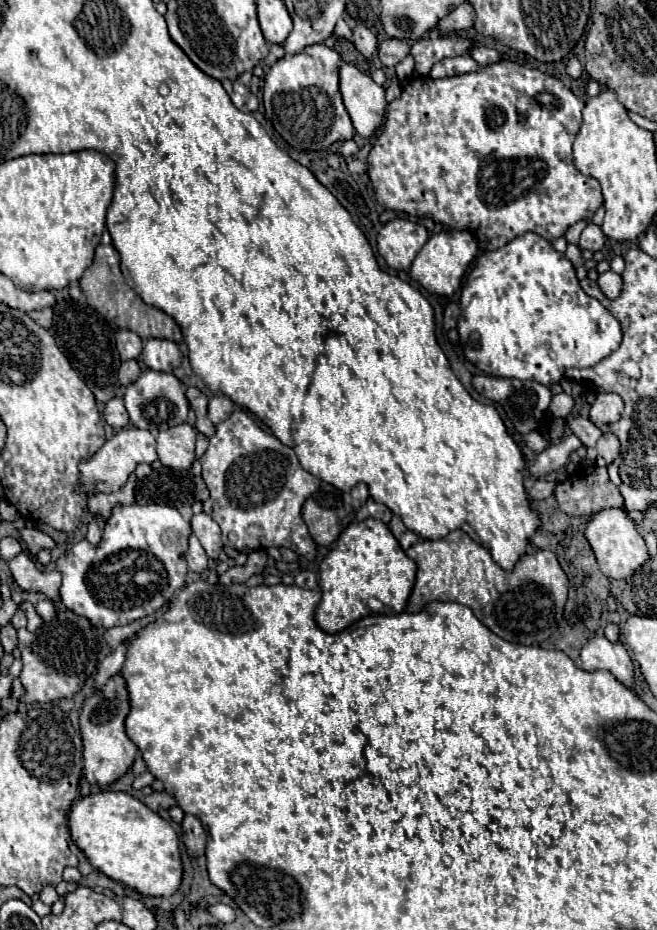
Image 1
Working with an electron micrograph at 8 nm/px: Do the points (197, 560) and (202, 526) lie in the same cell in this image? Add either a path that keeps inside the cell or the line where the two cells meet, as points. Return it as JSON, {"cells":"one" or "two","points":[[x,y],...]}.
{"cells":"two","points":[[192,532],[199,538],[199,541],[201,542],[203,549],[206,551],[206,554],[210,559]]}

